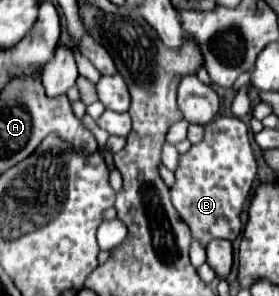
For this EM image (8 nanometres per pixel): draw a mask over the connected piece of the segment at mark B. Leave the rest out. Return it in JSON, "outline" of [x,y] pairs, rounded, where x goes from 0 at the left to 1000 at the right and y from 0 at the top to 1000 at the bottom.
{"outline":[[[785,395],[735,429],[735,470],[642,530],[642,564],[627,578],[634,618],[613,639],[613,679],[685,767],[692,801],[728,828],[771,801],[842,814],[864,787],[864,706],[900,666],[914,591],[921,530],[900,497],[889,426],[849,395]]]}

